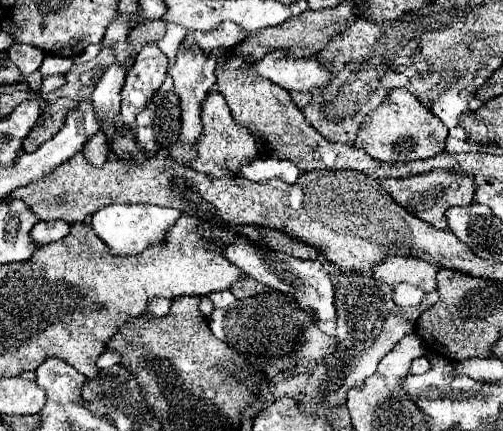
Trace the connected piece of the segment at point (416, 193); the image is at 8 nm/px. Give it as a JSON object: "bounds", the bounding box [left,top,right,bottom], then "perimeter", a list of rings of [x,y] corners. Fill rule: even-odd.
{"bounds":[382,170,476,228],"perimeter":[[[434,170],[434,172],[422,172],[416,176],[406,178],[388,178],[382,182],[382,186],[392,194],[394,200],[398,200],[400,206],[404,206],[414,216],[430,222],[434,228],[446,228],[446,210],[452,206],[468,206],[474,202],[476,192],[476,180],[474,176],[462,174],[462,172],[448,172],[448,170]]]}

